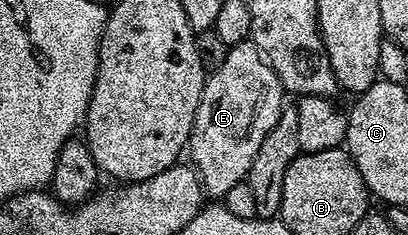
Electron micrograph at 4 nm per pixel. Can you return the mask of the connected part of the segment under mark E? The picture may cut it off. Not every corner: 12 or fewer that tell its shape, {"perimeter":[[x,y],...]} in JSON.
{"perimeter":[[251,40],[205,77],[186,150],[209,199],[247,179],[286,91]]}

